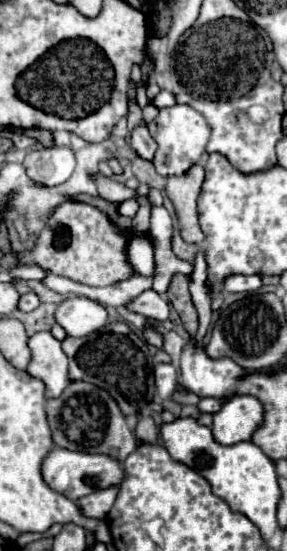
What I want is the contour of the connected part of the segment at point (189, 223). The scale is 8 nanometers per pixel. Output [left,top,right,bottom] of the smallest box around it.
[165,165,205,245]

